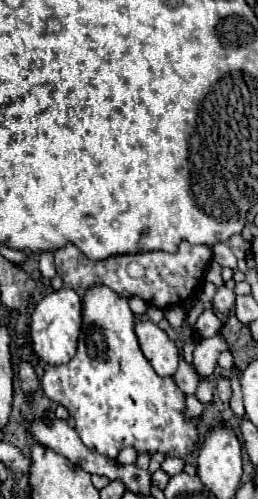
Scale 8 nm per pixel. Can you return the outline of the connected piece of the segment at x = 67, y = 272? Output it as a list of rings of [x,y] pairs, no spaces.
[[[183,240],[175,254],[141,252],[141,254],[111,256],[107,260],[89,260],[79,248],[75,248],[73,244],[67,244],[65,248],[59,248],[55,252],[55,268],[57,268],[57,274],[63,278],[65,286],[73,290],[79,290],[79,288],[89,290],[89,288],[105,284],[119,296],[125,296],[125,298],[139,296],[149,306],[167,308],[171,304],[181,304],[195,294],[197,286],[201,284],[205,276],[211,254],[213,252],[209,246],[193,246]]]

